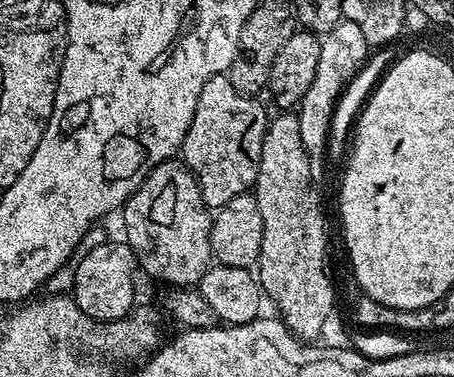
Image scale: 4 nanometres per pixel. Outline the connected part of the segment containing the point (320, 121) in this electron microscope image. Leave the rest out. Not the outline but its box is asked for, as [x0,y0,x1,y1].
[296,20,368,159]

